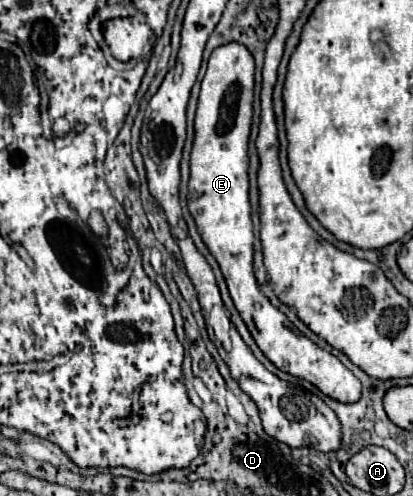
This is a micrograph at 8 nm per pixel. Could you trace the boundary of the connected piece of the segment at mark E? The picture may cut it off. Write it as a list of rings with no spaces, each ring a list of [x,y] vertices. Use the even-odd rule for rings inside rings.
[[[227,43],[211,53],[207,73],[201,81],[201,95],[195,115],[187,205],[203,243],[221,267],[241,319],[245,321],[263,355],[277,369],[313,383],[327,397],[339,403],[355,403],[361,399],[359,379],[335,355],[323,351],[311,339],[293,329],[289,319],[259,291],[253,275],[253,223],[247,179],[247,141],[253,115],[253,73],[253,57],[243,45]]]

